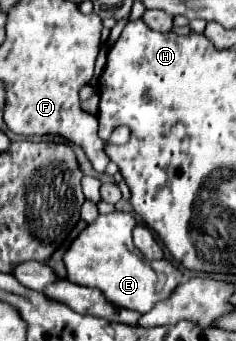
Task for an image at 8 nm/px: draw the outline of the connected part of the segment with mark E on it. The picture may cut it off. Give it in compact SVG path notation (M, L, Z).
M114 211L109 215L99 215L91 225L87 225L65 253L67 279L99 289L109 303L137 313L147 313L157 301L163 301L177 287L181 271L171 265L171 261L147 261L131 241L131 231L135 219L127 212Z

